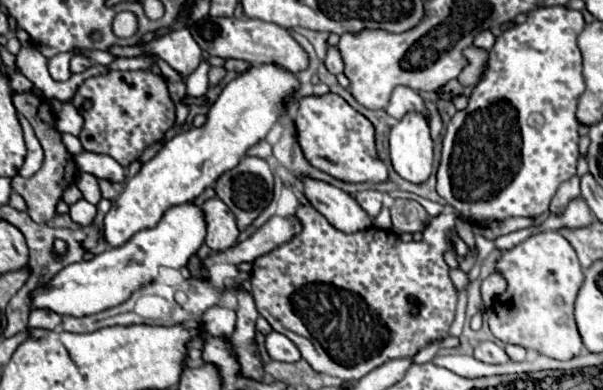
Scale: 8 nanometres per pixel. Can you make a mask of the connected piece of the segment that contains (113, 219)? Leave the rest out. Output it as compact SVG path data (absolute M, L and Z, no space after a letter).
M275 63L253 65L249 71L243 71L229 81L217 101L209 107L203 127L177 133L141 167L135 177L127 181L123 193L113 201L105 215L103 235L107 243L111 247L121 247L133 233L155 227L169 207L183 205L199 197L219 179L221 173L233 169L247 149L265 139L269 129L295 103L299 89L301 83L297 83L297 77Z

